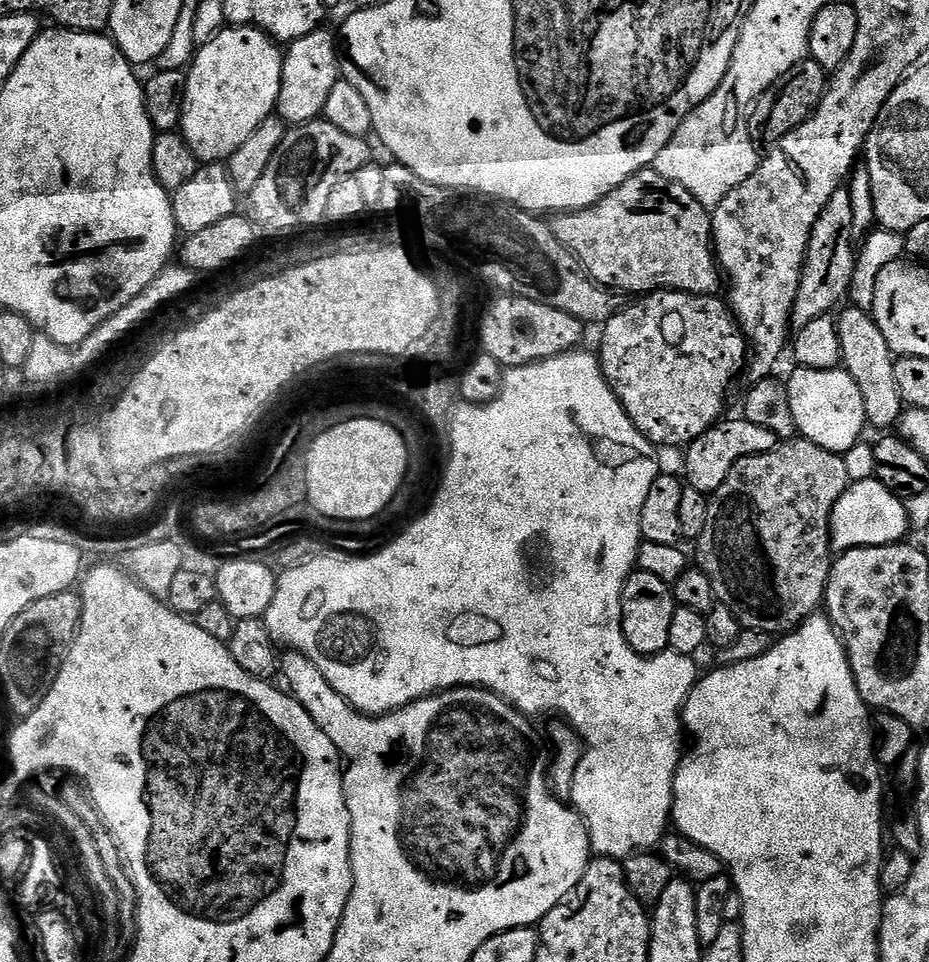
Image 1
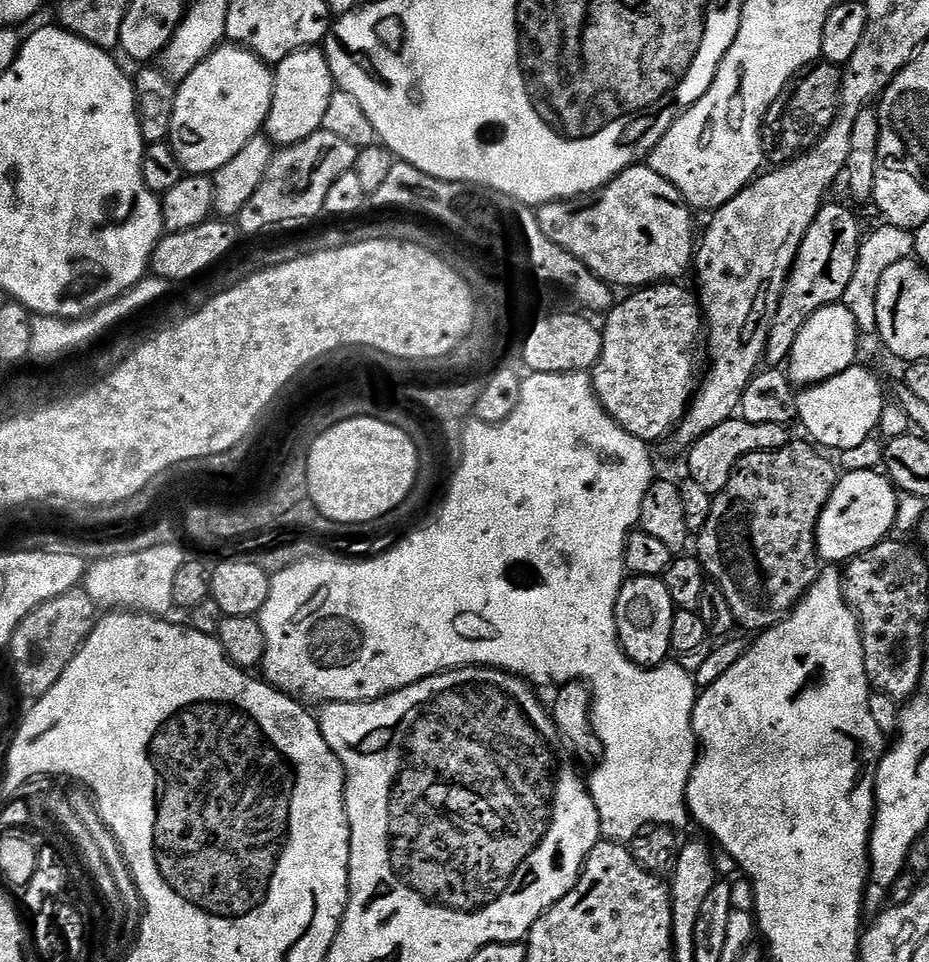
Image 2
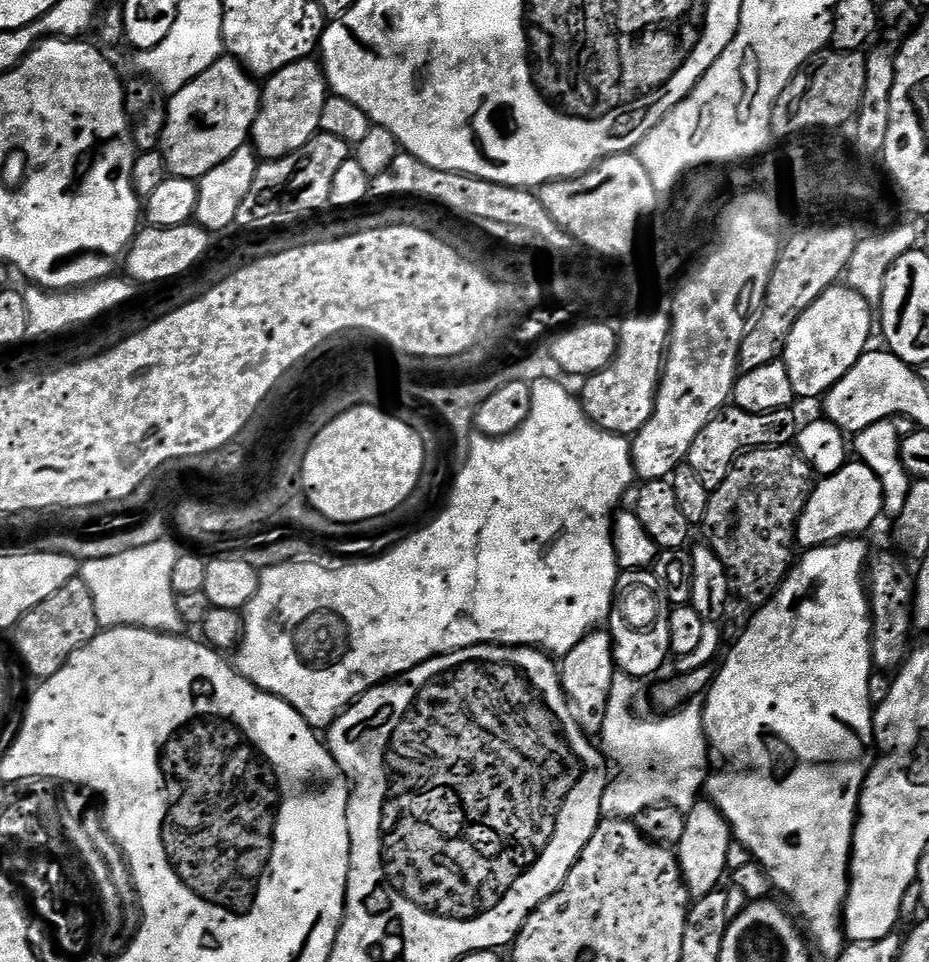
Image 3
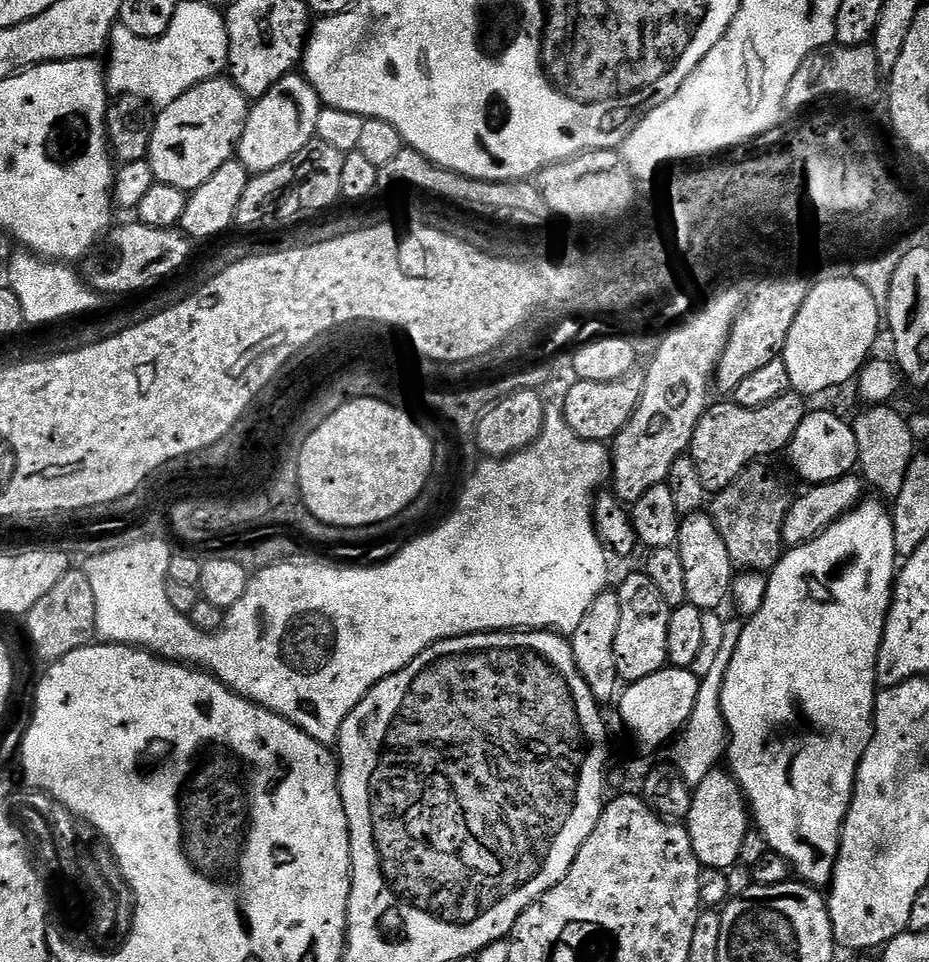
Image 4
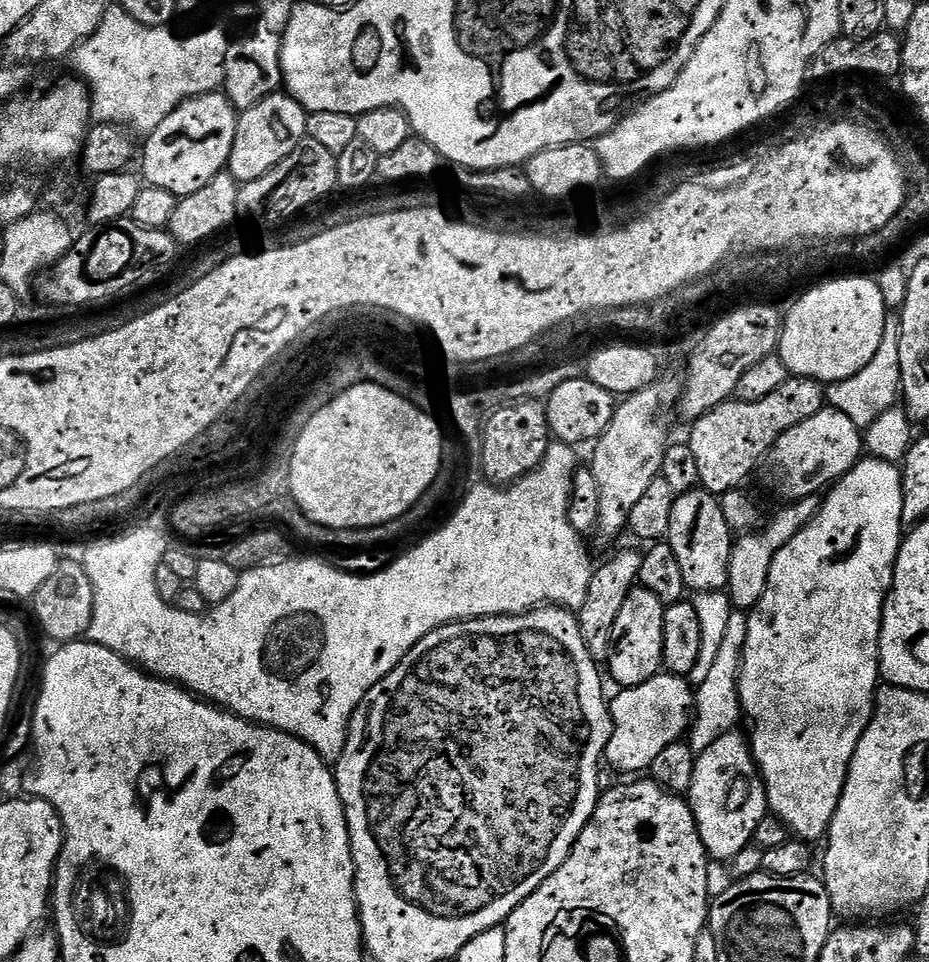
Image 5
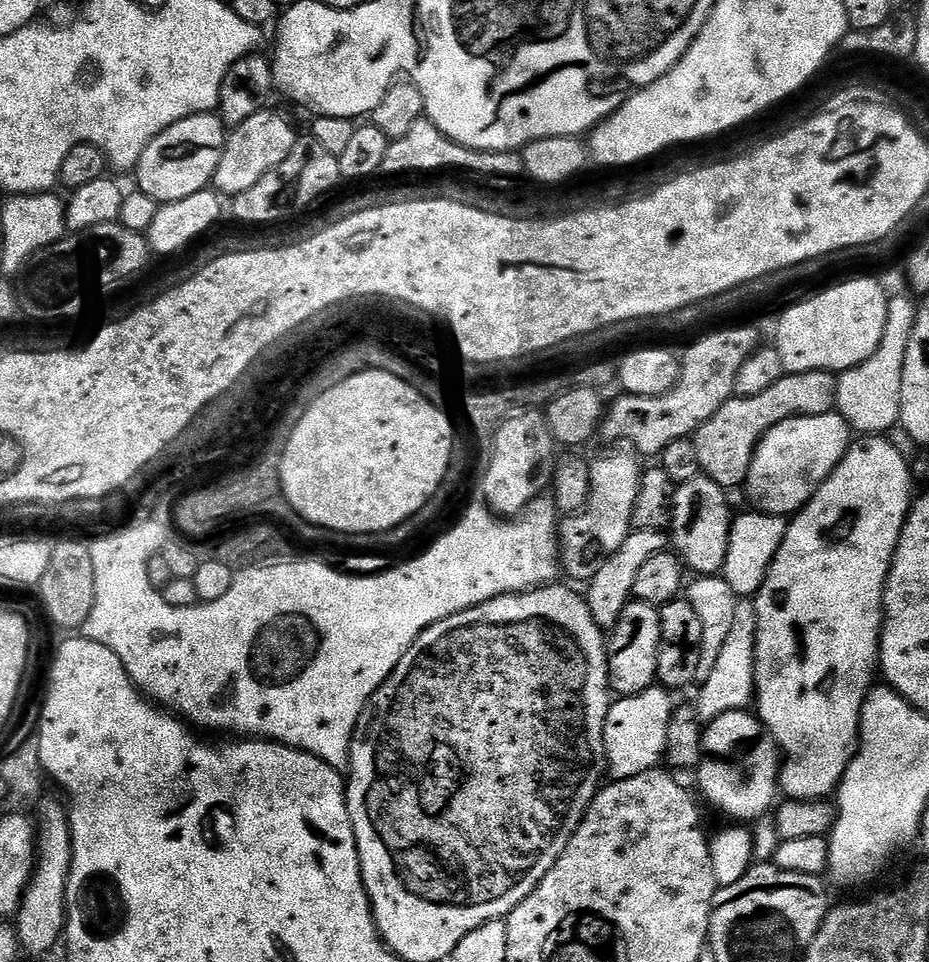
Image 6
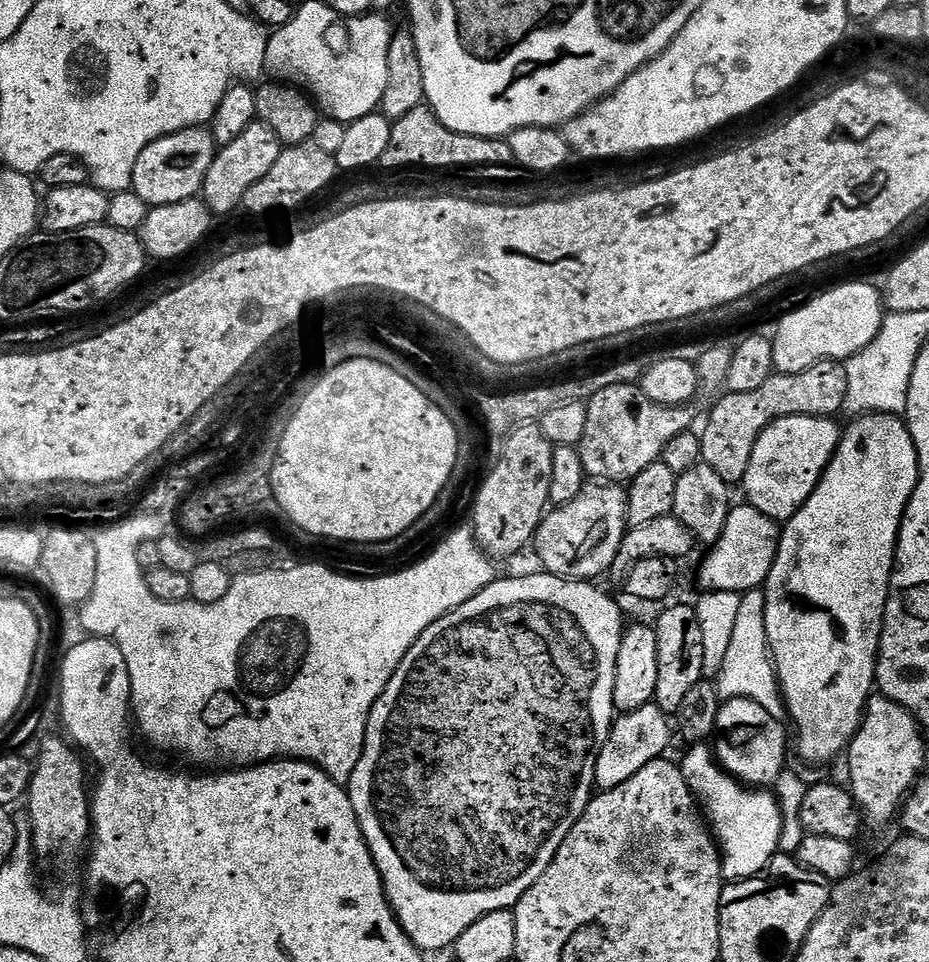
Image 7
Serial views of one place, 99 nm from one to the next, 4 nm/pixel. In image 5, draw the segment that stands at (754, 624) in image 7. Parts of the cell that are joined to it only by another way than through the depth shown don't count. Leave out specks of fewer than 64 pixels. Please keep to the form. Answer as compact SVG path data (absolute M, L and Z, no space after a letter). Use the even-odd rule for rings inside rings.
M733 610L730 622L726 625L726 635L722 638L722 647L714 657L714 667L710 670L710 678L699 685L694 692L694 723L690 728L690 743L693 752L699 754L709 748L718 738L737 727L742 720L740 707L740 658L746 646L746 626L748 625L748 612Z

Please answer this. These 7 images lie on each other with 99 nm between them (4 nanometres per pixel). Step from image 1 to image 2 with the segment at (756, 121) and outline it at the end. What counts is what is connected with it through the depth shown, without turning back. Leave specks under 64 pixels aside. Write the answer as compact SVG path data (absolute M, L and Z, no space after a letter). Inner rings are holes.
M817 62L793 79L779 101L770 105L768 115L764 117L762 139L769 161L787 162L819 140L840 110L840 87L843 81L841 69L827 62Z

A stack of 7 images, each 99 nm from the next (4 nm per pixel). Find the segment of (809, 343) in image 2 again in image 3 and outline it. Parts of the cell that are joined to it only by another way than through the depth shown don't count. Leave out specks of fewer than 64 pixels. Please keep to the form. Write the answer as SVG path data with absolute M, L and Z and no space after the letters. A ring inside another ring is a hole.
M847 286L827 288L809 308L794 322L788 335L782 357L786 370L790 370L790 382L794 386L797 398L812 400L815 396L823 397L835 384L843 378L866 349L869 347L868 335L874 332L874 312L860 294Z

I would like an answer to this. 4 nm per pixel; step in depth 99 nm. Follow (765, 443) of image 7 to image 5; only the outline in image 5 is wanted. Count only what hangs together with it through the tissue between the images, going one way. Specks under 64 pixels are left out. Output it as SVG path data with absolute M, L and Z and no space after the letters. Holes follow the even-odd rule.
M825 406L821 412L814 414L814 418L806 418L806 422L798 422L798 426L786 430L786 434L782 434L782 438L778 438L778 442L766 457L766 468L772 471L772 480L776 483L777 490L785 496L785 501L795 502L823 493L841 476L845 476L861 458L862 429L854 426L854 422L850 422L850 418L846 418L846 414Z

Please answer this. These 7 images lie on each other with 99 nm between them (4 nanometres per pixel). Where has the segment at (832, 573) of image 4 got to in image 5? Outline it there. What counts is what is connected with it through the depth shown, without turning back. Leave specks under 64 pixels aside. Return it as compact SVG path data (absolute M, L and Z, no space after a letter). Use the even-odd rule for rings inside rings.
M861 458L861 460L851 468L845 476L841 476L835 484L827 489L826 495L823 497L820 511L816 513L815 518L809 522L802 530L798 530L798 534L794 534L794 538L790 538L790 542L782 550L778 550L778 554L774 554L774 558L770 562L770 574L766 582L766 590L762 594L762 598L756 603L756 607L748 612L748 625L746 626L746 646L740 658L740 707L743 715L753 720L752 732L750 731L750 743L752 746L752 757L756 760L756 766L760 770L760 777L764 780L764 789L768 795L768 806L771 815L777 816L778 819L788 829L793 837L799 838L805 842L813 842L812 840L823 841L828 834L828 827L834 818L834 814L838 810L838 802L842 798L842 790L846 786L846 778L848 777L848 767L854 758L854 750L858 750L858 742L862 738L862 734L868 729L868 724L872 720L872 710L876 706L876 689L878 681L881 679L880 674L880 627L884 621L884 604L888 600L888 591L892 589L892 575L894 574L894 566L896 565L896 556L900 552L902 543L902 508L903 508L903 478L901 469L895 463L875 458Z

